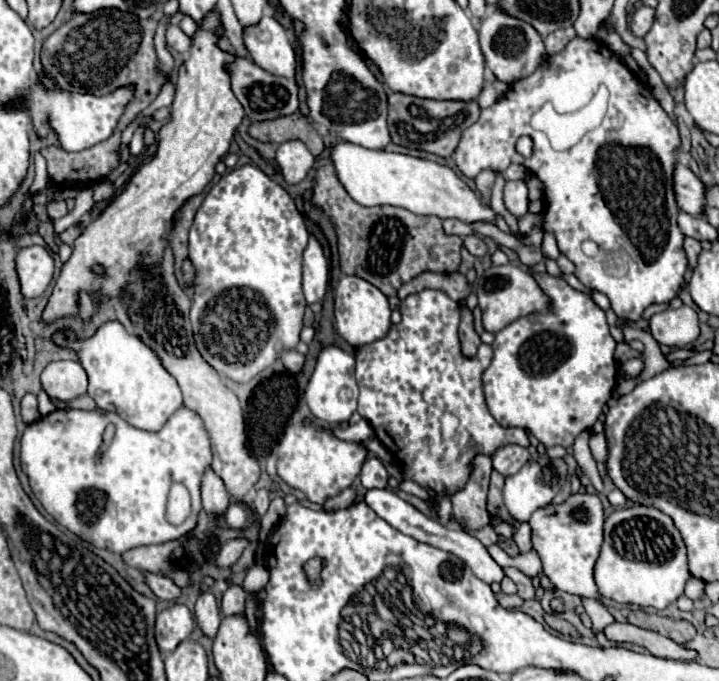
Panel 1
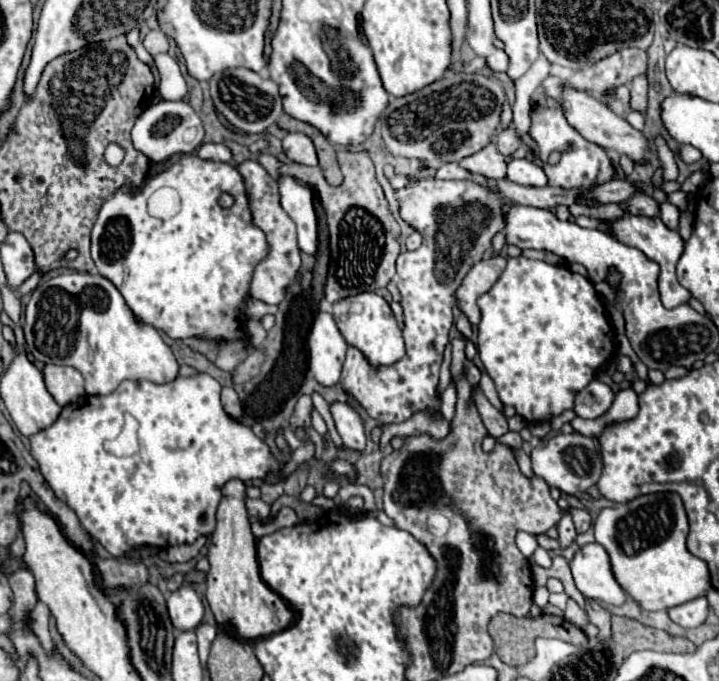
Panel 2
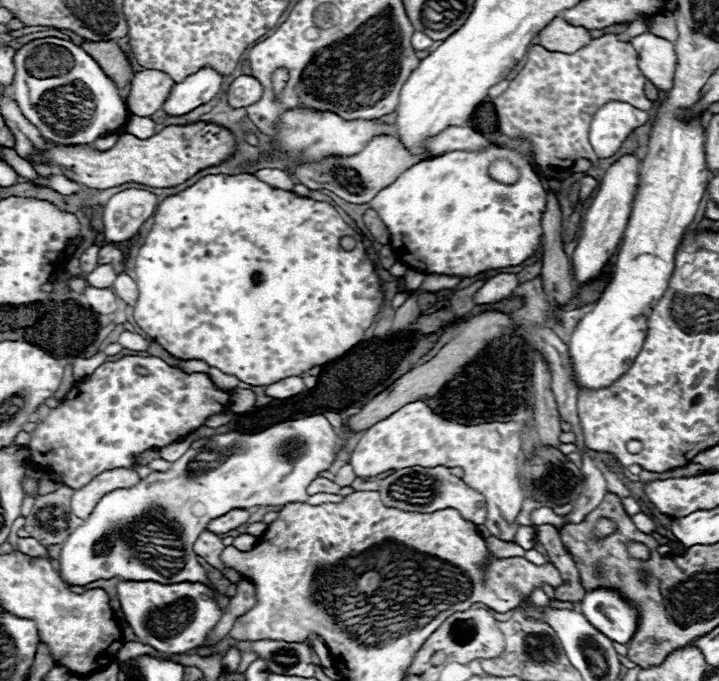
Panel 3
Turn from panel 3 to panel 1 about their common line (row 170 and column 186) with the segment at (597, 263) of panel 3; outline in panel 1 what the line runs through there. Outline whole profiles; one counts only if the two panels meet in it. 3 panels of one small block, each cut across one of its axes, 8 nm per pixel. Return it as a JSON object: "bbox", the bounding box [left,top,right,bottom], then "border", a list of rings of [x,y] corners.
{"bbox":[156,604,194,654],"border":[[[174,604],[162,610],[156,618],[156,642],[166,654],[172,652],[182,640],[186,640],[194,630],[192,612],[184,604]]]}

